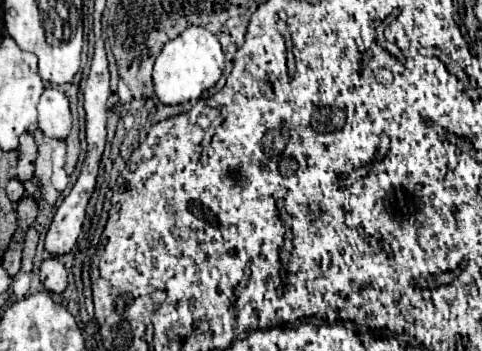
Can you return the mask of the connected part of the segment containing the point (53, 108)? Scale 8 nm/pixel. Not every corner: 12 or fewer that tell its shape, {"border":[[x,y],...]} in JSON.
{"border":[[46,88],[38,102],[38,128],[66,138],[72,114],[64,92]]}

